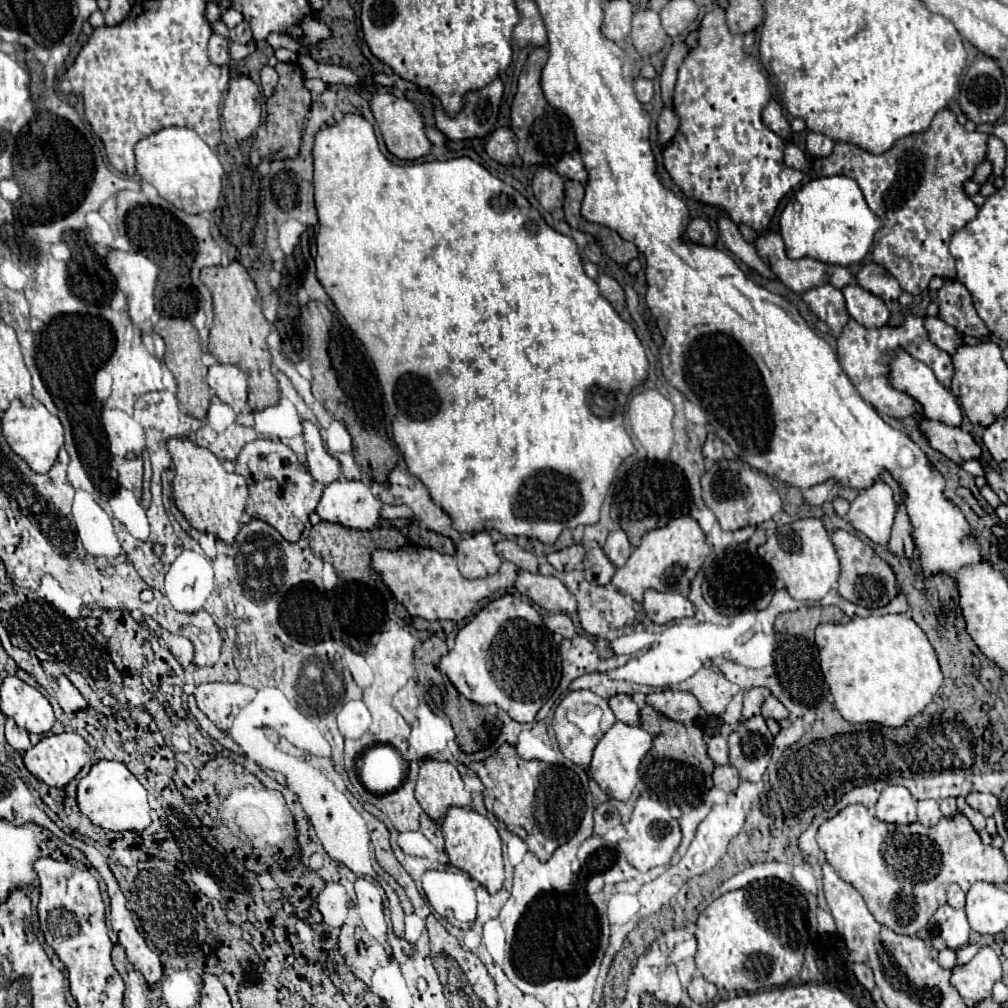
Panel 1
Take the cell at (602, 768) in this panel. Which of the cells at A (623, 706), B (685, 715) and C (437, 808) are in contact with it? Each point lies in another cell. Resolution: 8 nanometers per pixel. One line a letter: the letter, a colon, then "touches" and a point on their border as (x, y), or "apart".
A: touches (627, 723)
B: apart
C: apart

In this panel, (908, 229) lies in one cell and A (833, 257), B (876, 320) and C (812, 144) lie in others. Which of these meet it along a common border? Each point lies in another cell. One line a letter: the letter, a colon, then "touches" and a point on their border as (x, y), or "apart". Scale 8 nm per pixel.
A: touches (864, 199)
B: apart
C: touches (827, 155)

